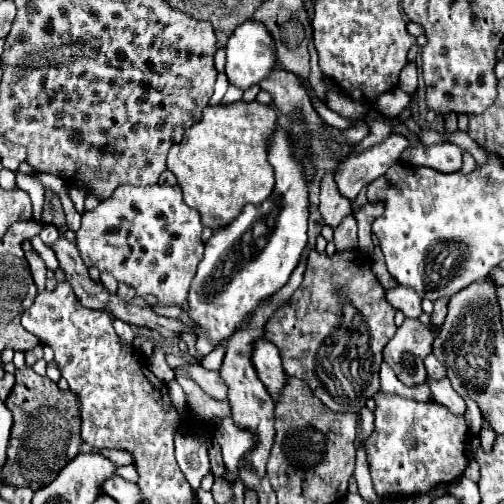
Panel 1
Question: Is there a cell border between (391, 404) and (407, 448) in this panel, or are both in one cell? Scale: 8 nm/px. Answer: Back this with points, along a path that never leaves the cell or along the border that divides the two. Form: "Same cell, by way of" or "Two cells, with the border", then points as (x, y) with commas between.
Same cell, by way of (402, 448)

